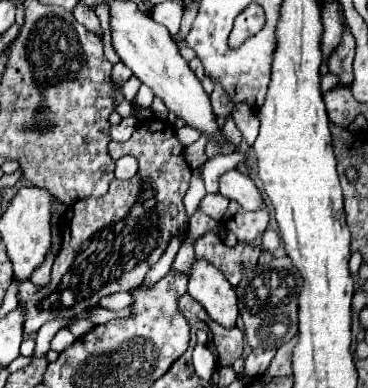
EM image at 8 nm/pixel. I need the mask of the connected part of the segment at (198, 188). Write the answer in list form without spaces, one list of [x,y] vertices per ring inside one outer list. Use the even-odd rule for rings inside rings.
[[[193,170],[191,184],[189,184],[189,190],[185,194],[185,208],[189,210],[189,216],[199,208],[199,202],[203,200],[203,196],[205,196],[205,186],[201,182],[201,174],[197,170]]]

